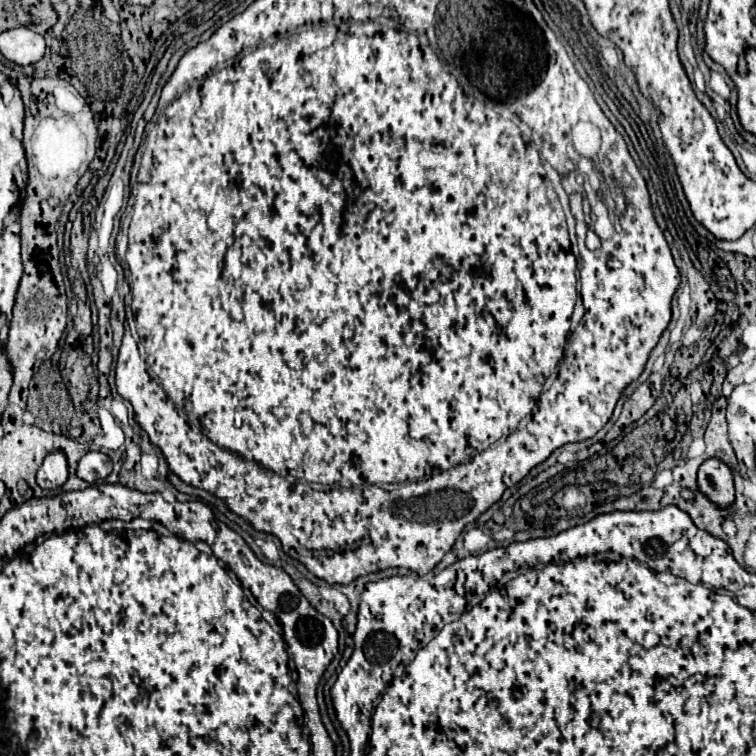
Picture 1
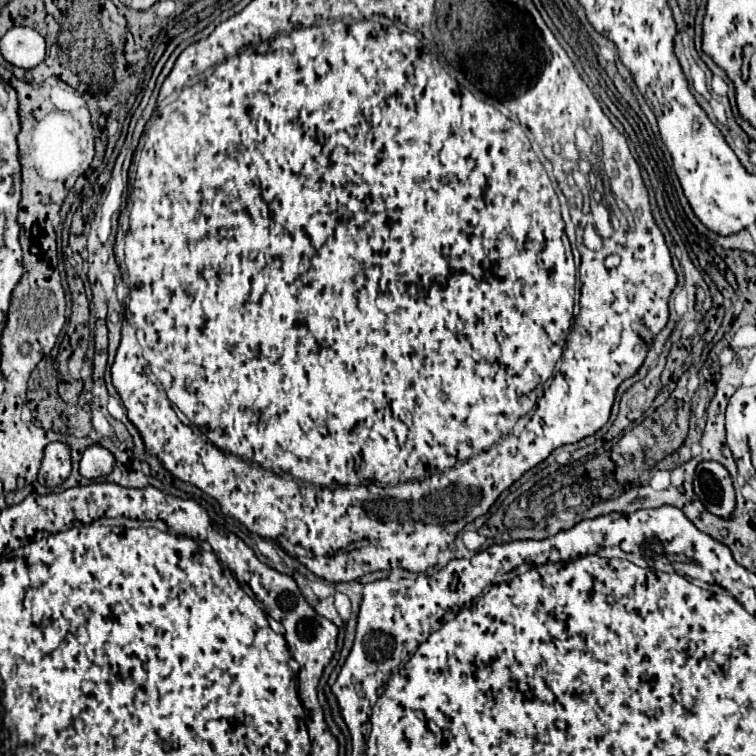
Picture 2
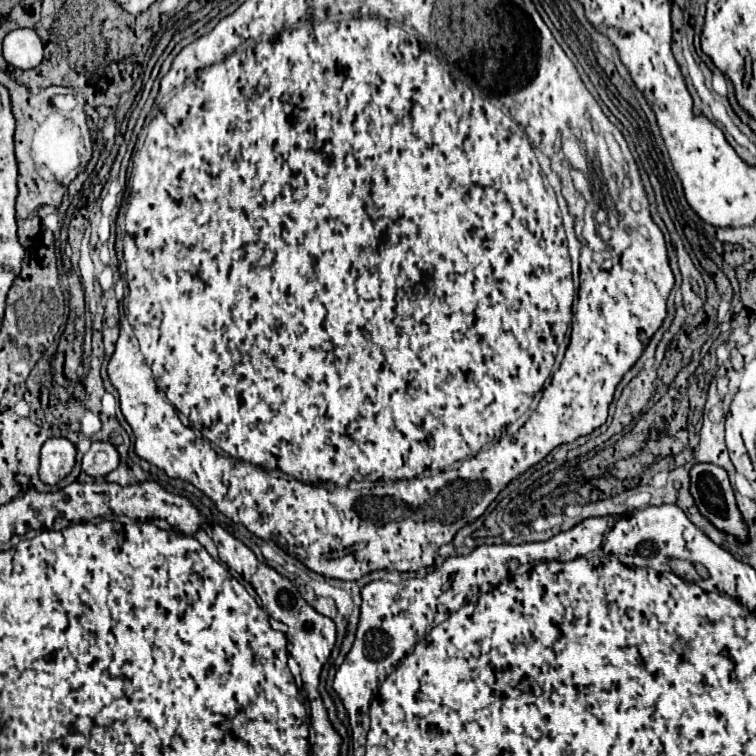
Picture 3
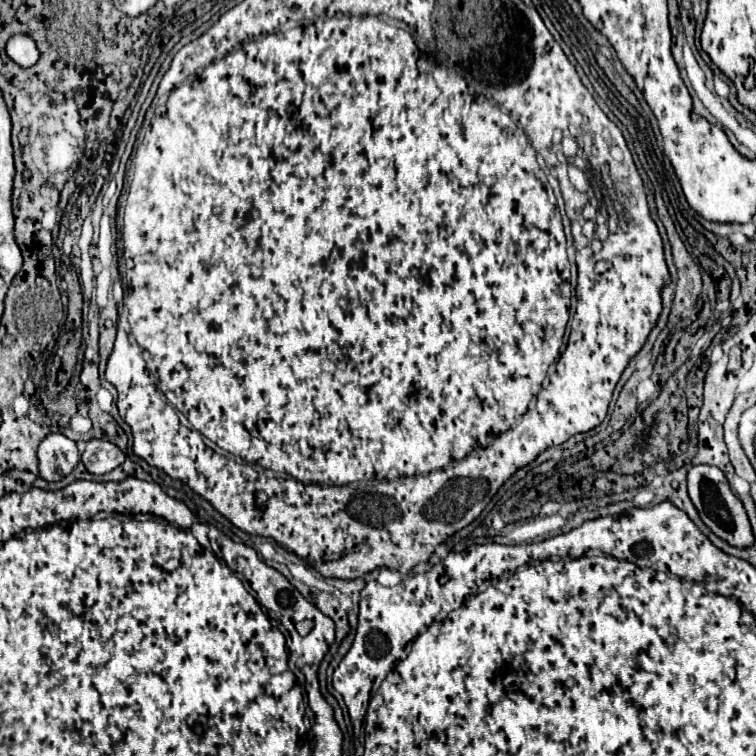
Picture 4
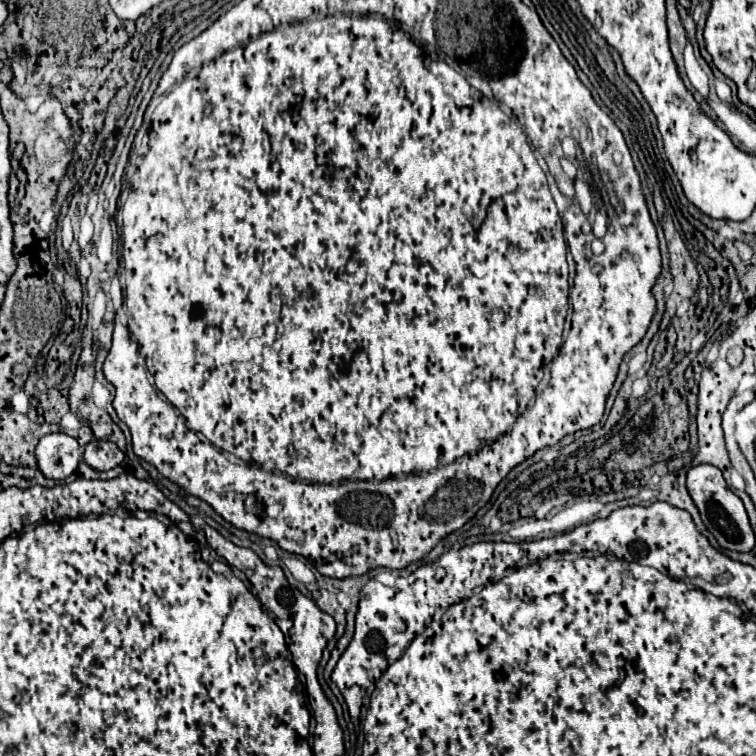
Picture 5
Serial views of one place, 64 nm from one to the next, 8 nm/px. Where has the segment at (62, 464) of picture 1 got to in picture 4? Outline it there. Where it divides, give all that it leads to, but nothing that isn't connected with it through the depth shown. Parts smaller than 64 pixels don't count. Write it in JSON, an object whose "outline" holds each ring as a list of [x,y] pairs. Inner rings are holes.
{"outline":[[[50,434],[42,440],[38,448],[38,460],[40,478],[44,478],[46,482],[58,482],[74,470],[80,456],[74,440],[62,434]]]}

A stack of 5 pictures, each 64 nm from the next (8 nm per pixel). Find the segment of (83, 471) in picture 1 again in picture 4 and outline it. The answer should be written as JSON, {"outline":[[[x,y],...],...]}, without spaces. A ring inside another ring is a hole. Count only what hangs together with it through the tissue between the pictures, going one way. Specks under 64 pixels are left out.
{"outline":[[[90,440],[82,454],[82,464],[90,474],[96,476],[112,472],[122,462],[124,462],[124,452],[108,440]]]}

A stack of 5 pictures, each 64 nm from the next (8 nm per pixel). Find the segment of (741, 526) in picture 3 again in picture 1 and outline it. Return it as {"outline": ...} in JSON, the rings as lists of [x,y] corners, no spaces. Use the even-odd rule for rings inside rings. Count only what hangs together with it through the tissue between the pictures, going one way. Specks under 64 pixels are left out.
{"outline":[[[708,458],[702,462],[698,470],[698,484],[702,494],[706,494],[720,508],[728,508],[734,502],[734,476],[722,460]]]}

